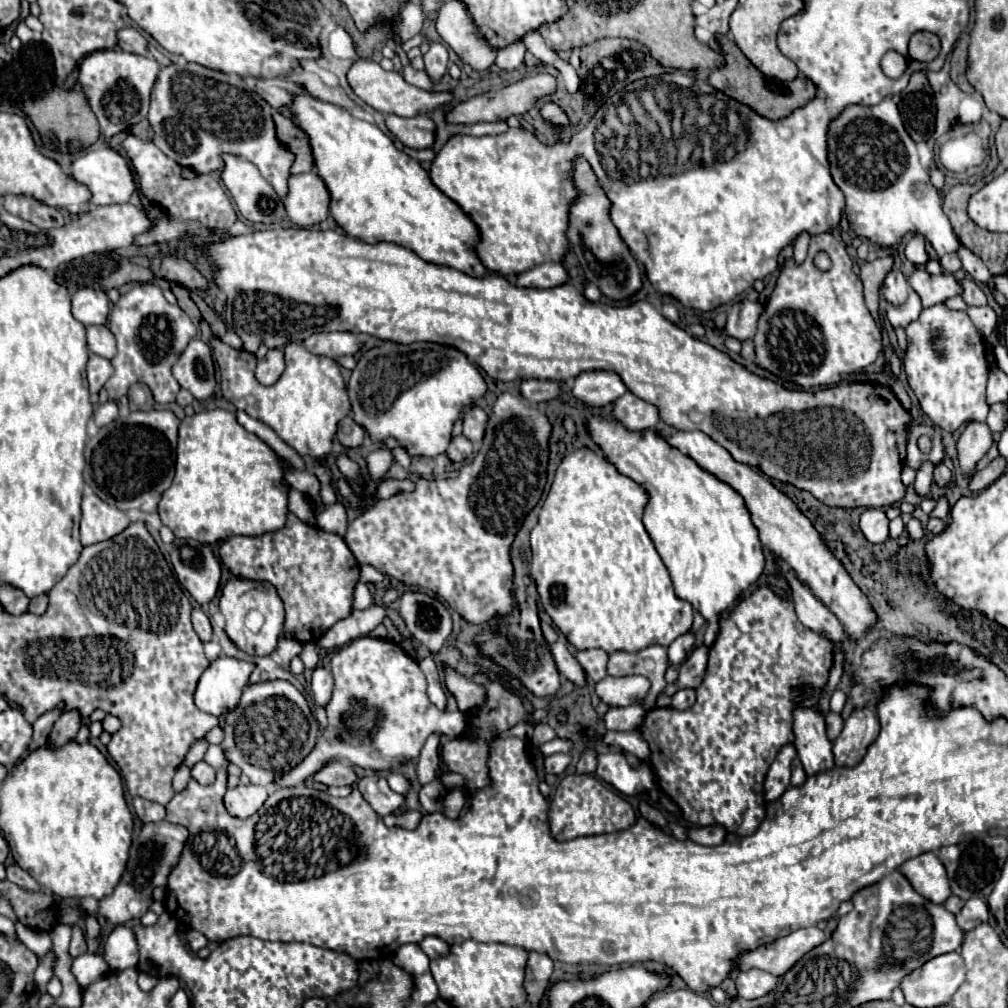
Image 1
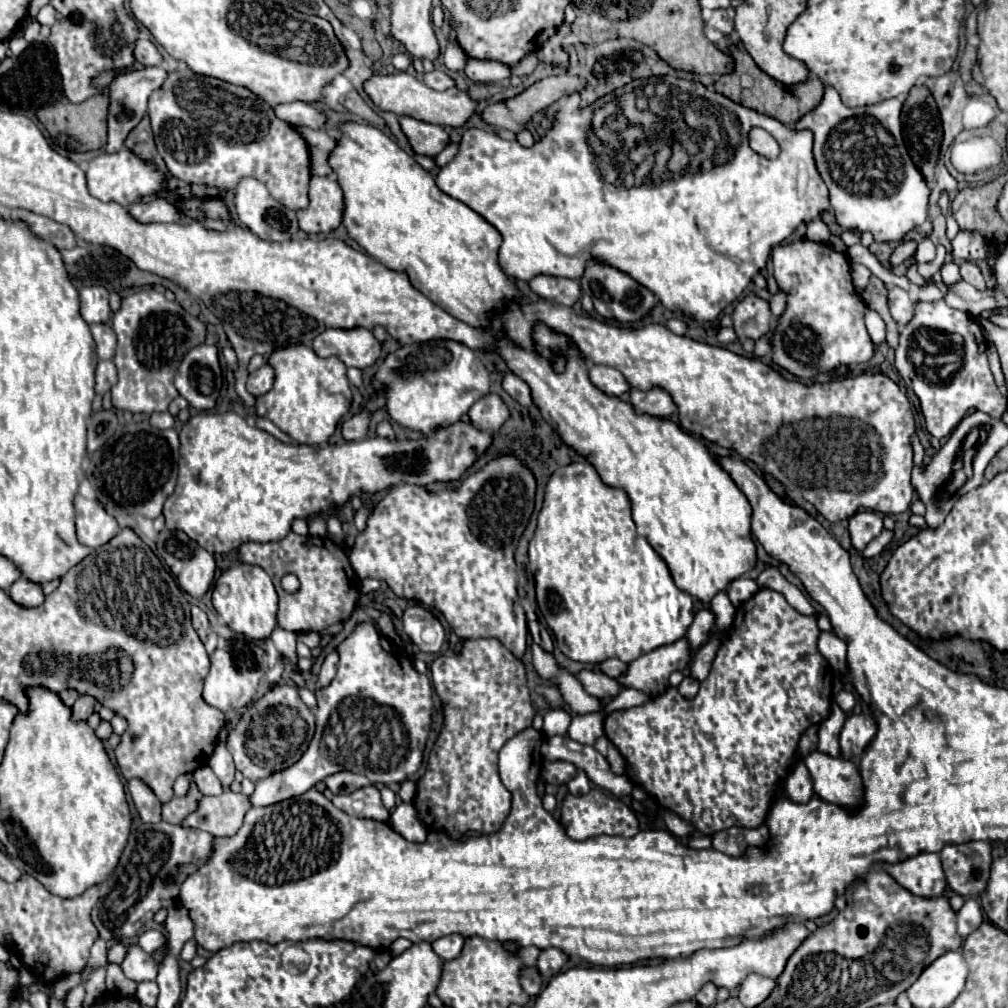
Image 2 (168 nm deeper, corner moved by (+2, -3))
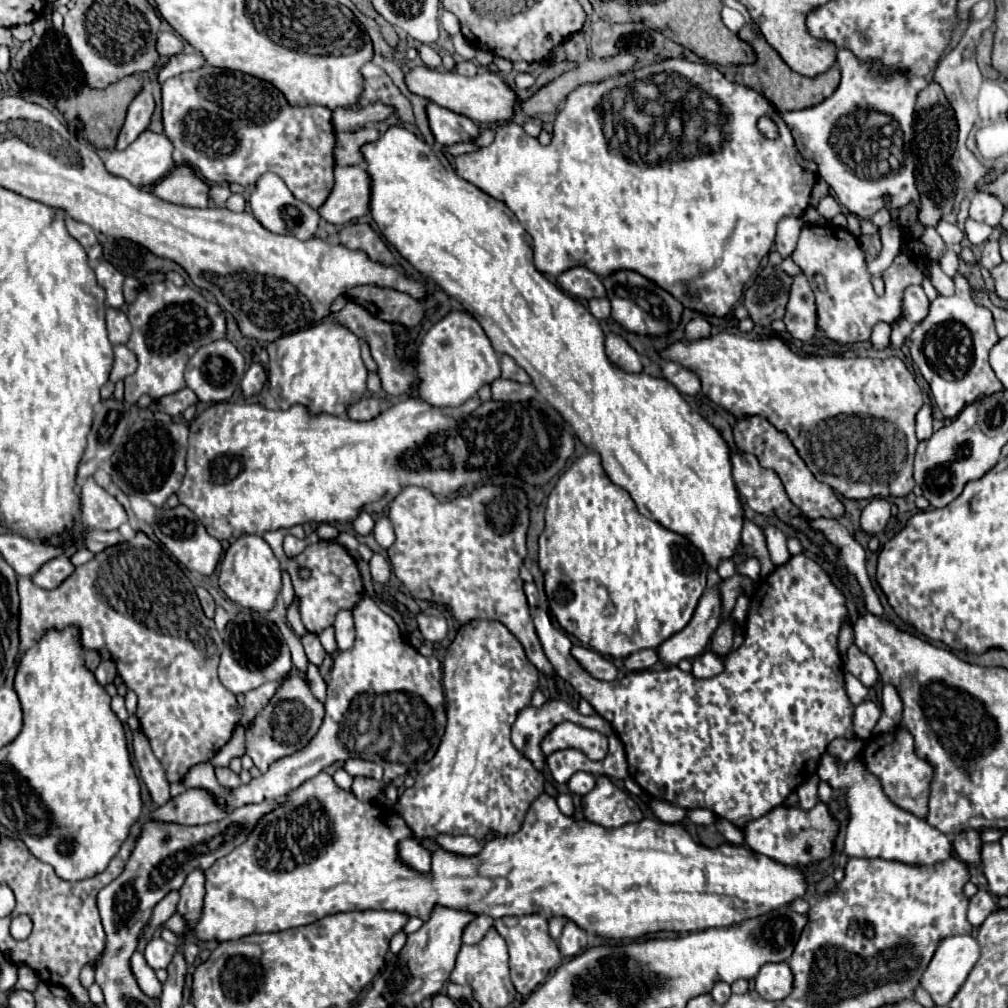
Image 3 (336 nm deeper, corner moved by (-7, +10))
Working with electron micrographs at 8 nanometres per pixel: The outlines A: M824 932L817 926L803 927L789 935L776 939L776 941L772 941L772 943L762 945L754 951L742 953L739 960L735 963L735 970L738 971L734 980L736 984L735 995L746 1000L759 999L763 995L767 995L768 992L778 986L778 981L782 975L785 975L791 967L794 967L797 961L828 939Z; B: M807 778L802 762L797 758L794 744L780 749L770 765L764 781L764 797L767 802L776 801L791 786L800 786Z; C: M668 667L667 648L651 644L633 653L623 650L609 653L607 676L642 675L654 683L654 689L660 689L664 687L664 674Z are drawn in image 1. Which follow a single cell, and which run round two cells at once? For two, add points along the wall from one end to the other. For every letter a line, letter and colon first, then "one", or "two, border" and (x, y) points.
A: two, border (738, 971), (748, 968), (760, 968), (779, 979)
B: two, border (796, 758), (790, 763), (791, 785)
C: one

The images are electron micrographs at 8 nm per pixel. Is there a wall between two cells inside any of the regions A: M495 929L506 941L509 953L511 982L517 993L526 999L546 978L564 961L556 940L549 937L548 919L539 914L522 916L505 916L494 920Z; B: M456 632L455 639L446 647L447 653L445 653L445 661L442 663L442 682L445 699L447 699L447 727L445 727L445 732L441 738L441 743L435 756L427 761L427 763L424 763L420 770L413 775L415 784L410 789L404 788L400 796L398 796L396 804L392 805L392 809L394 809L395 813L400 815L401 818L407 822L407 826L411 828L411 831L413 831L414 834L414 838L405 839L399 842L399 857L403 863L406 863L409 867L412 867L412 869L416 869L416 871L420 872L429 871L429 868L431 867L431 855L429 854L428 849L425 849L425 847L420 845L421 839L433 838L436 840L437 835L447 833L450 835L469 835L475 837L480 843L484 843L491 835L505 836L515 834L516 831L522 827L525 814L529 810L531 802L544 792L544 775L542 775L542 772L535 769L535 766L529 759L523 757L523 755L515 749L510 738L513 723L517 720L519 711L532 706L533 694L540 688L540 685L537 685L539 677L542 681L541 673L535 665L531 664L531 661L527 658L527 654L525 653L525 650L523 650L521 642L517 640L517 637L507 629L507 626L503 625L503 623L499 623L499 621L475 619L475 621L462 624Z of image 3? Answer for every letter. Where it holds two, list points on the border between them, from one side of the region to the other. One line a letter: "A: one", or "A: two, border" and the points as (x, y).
A: one
B: one

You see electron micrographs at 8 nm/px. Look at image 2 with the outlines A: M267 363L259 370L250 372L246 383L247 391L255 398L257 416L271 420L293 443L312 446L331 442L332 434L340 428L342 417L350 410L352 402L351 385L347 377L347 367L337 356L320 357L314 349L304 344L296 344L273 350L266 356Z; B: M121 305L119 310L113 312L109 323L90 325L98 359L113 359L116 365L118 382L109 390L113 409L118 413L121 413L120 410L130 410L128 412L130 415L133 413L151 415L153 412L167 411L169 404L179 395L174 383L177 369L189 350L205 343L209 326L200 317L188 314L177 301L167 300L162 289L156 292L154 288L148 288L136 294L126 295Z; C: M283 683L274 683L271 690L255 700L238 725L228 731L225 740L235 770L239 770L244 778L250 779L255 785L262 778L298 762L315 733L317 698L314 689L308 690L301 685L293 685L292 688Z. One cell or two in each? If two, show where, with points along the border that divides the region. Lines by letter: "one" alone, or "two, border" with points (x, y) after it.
A: two, border (267, 363), (273, 370), (273, 384), (266, 393), (256, 397)
B: two, border (110, 322), (116, 336), (113, 358)
C: two, border (297, 686), (297, 693), (300, 699), (314, 711)

